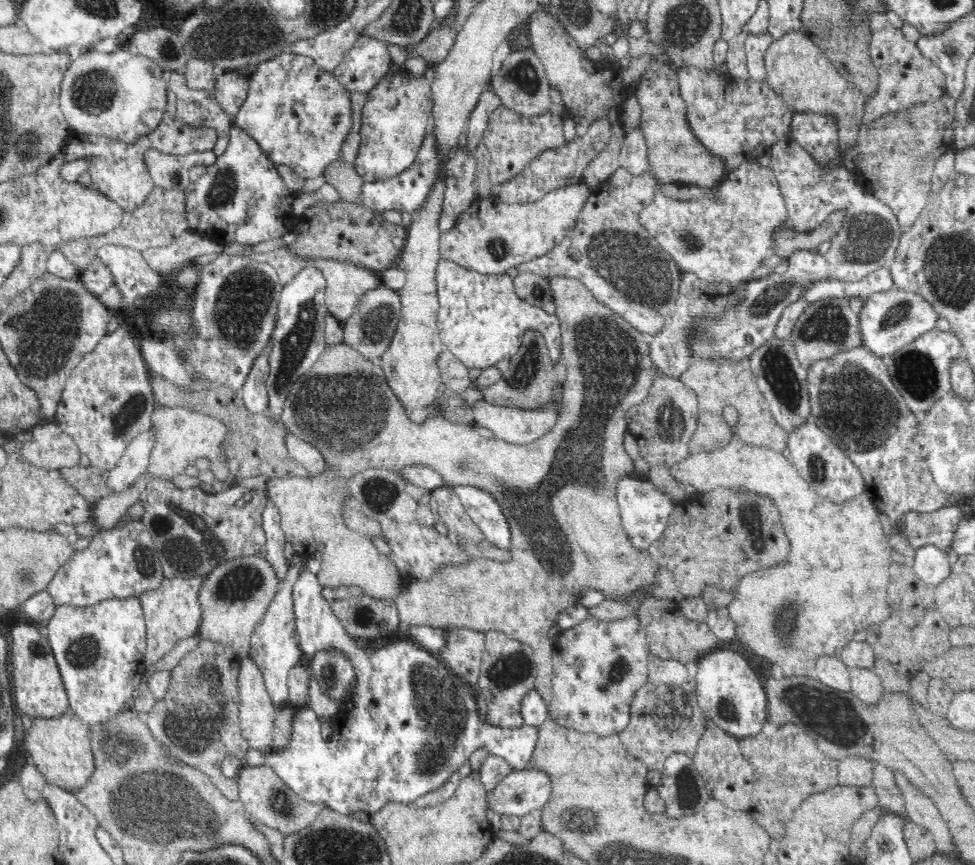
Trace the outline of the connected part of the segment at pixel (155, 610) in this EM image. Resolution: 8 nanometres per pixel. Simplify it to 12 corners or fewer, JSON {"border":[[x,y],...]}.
{"border":[[204,576],[162,578],[142,592],[146,654],[134,710],[146,724],[157,701],[156,663],[198,634]]}

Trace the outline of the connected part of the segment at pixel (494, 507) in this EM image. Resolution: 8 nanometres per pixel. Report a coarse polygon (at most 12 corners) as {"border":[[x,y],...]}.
{"border":[[473,486],[452,489],[483,538],[509,549],[512,532],[496,499]]}

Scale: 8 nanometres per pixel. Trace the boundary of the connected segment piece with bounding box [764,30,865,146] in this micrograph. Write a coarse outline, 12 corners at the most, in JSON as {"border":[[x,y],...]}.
{"border":[[790,30],[764,56],[794,112],[836,117],[853,146],[865,96],[818,45]]}

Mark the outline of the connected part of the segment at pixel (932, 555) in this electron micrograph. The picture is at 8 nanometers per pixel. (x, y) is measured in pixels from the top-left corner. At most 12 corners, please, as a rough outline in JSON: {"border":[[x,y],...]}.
{"border":[[937,546],[915,549],[909,565],[934,588],[950,574],[953,557]]}

